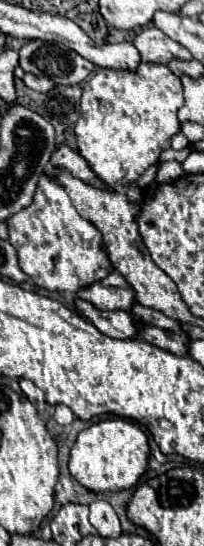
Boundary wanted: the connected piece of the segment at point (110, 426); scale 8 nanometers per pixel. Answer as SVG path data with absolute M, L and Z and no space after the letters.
M122 418L104 420L84 428L78 434L70 450L68 468L70 468L70 476L90 492L128 490L136 486L140 476L146 472L148 454L150 454L148 438L140 430L140 426Z

